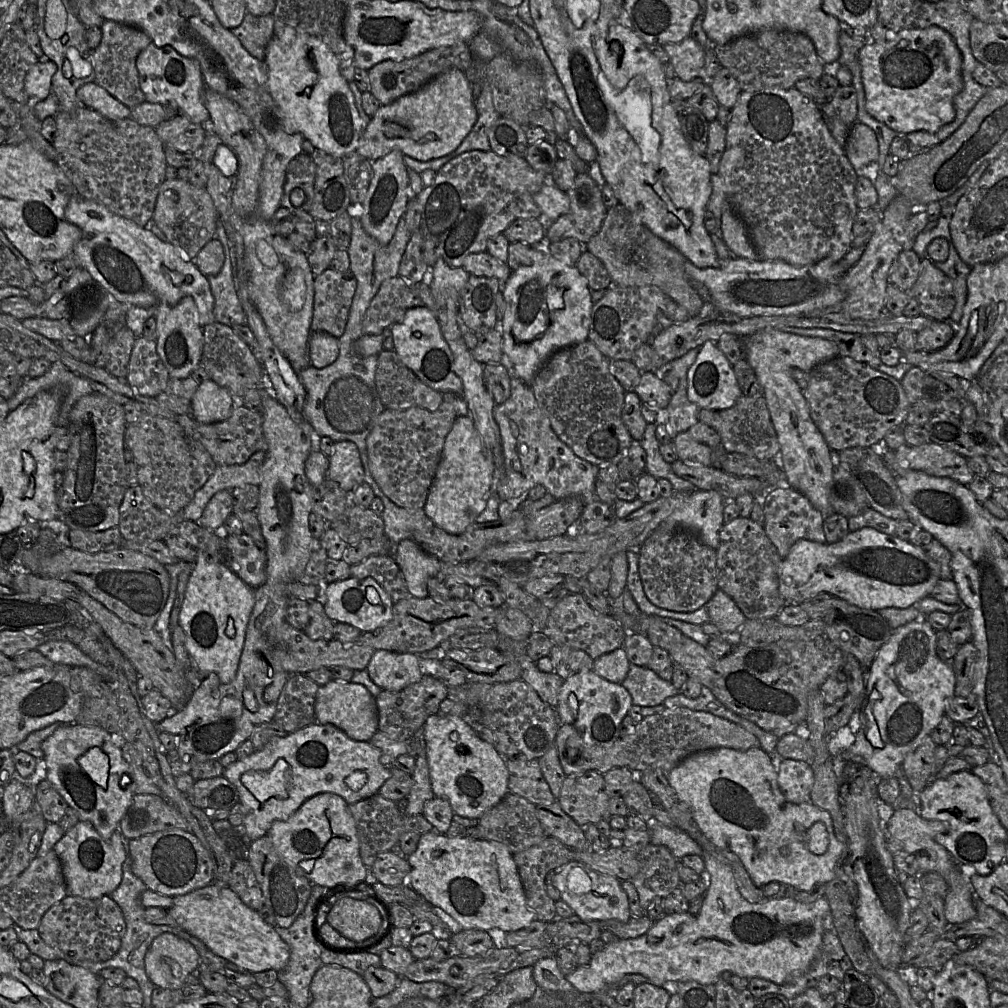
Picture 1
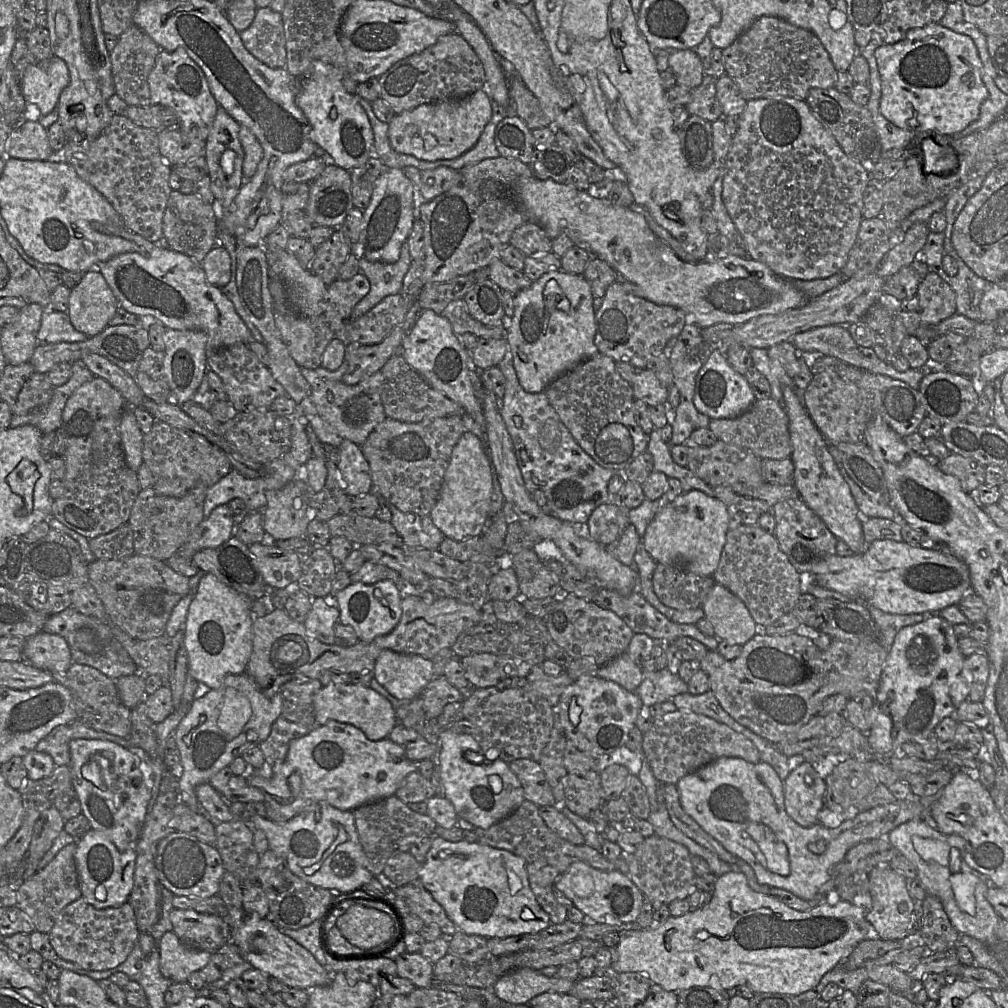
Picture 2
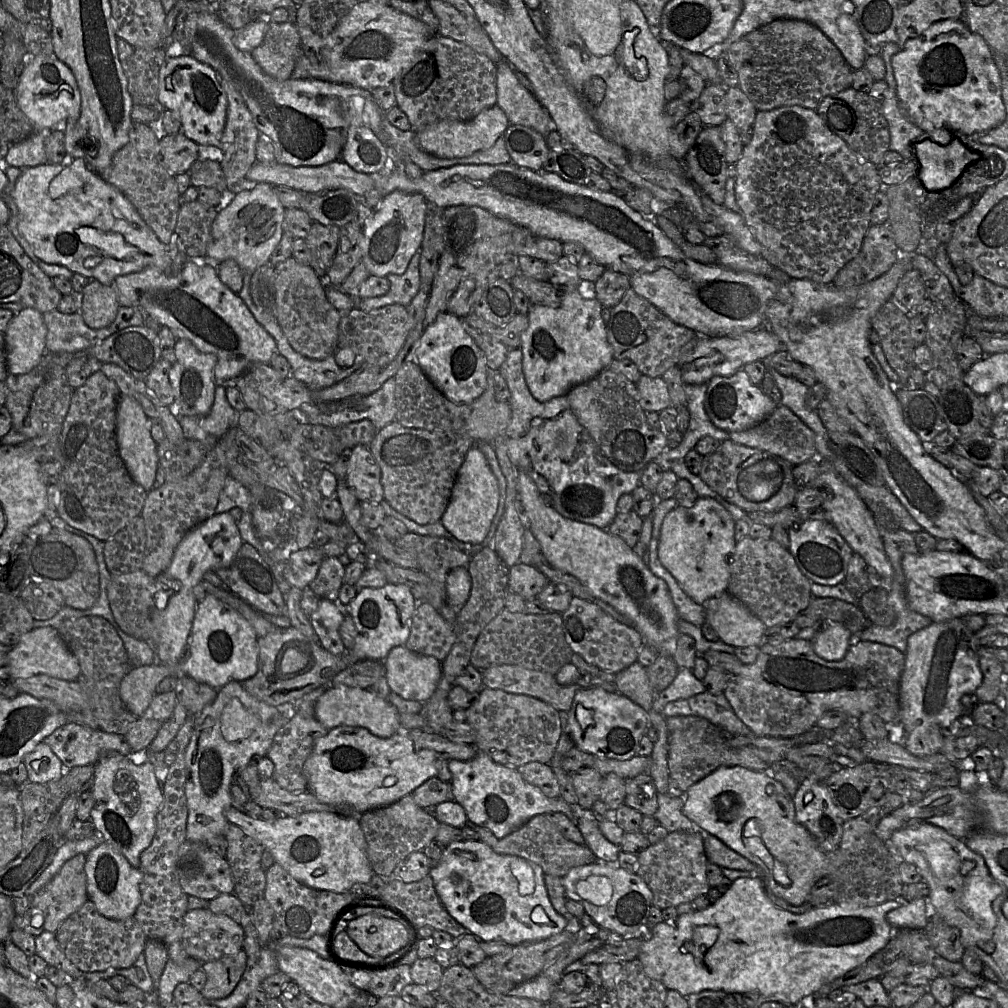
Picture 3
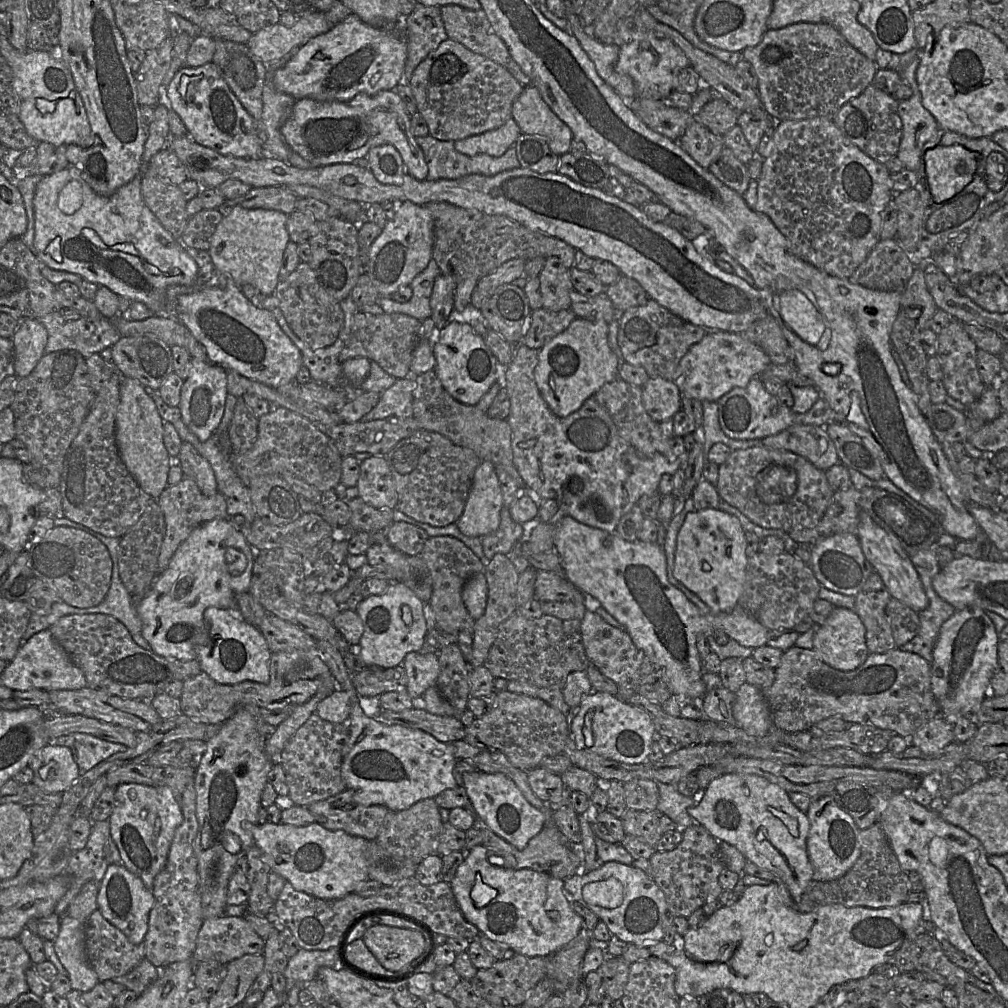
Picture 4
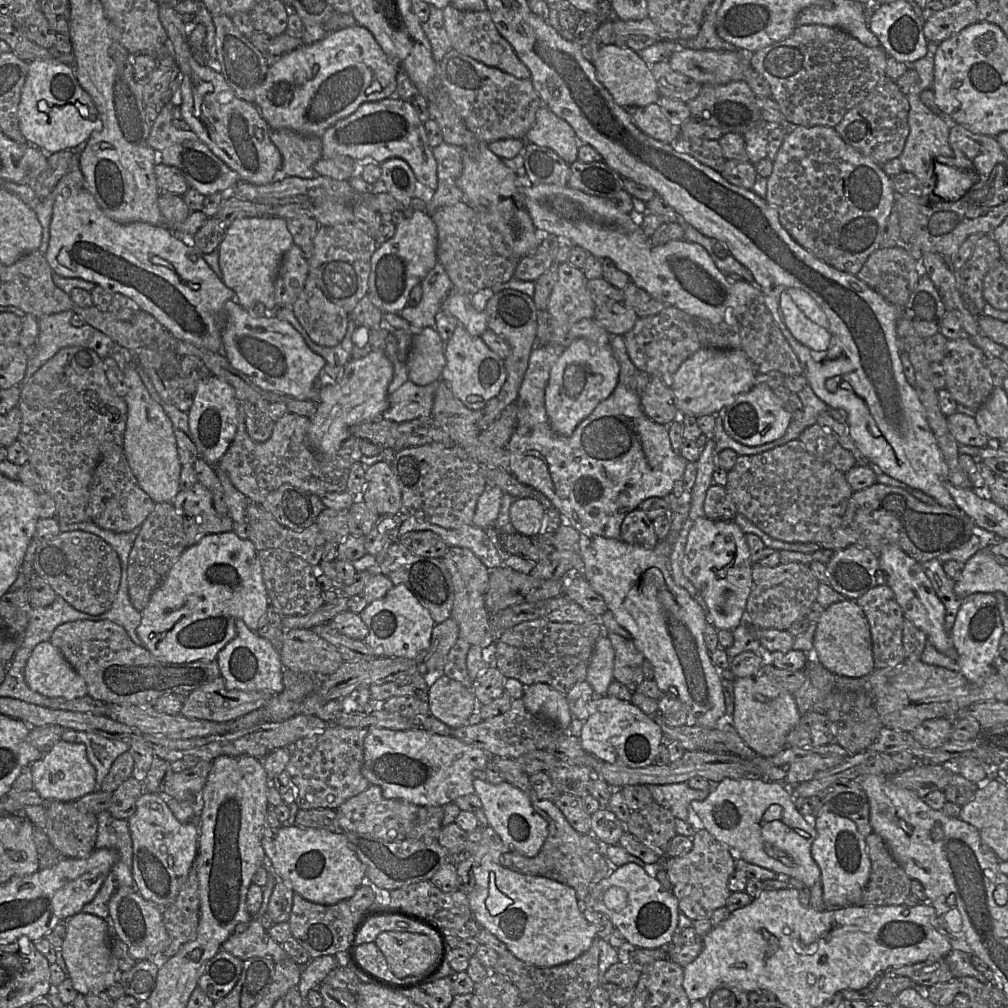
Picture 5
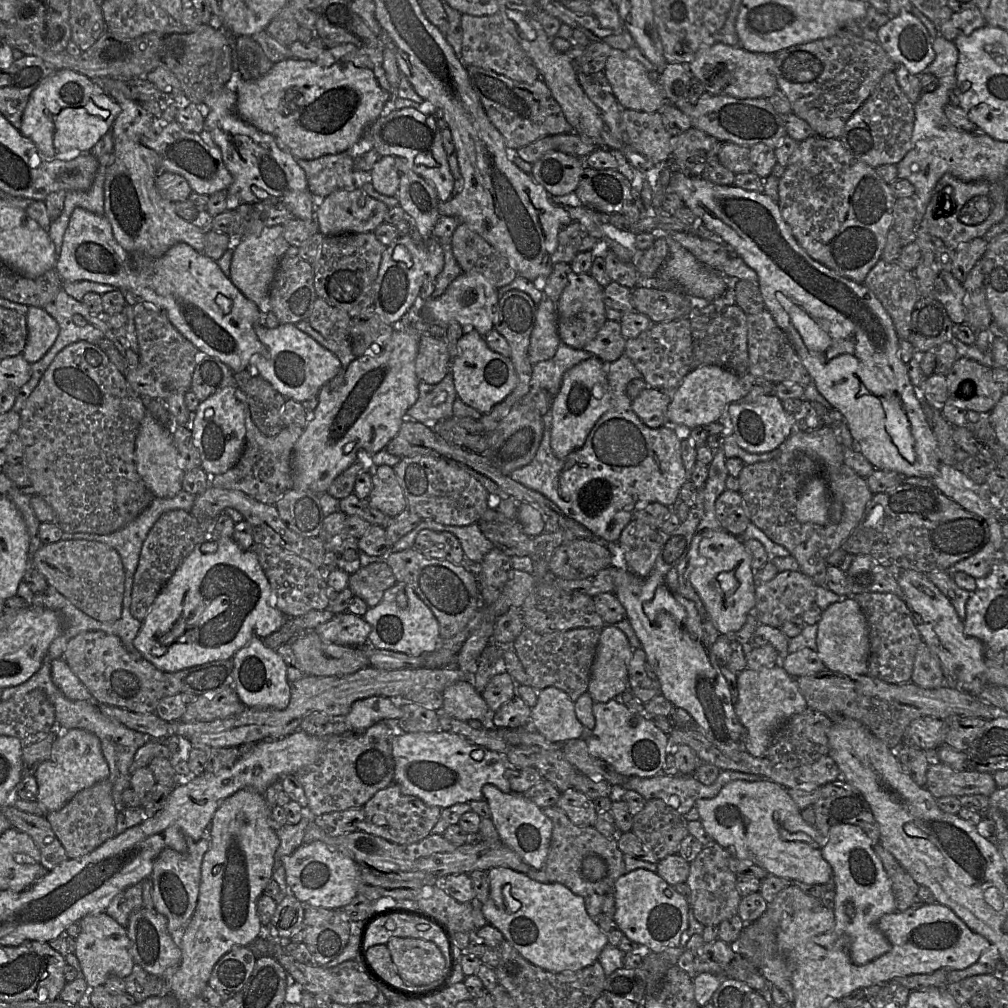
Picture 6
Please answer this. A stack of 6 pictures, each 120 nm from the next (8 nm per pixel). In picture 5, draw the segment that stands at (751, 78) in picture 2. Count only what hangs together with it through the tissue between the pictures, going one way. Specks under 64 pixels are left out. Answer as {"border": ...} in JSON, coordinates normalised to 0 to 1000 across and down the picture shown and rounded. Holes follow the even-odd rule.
{"border":[[[813,24],[793,25],[782,38],[742,53],[742,56],[745,66],[763,82],[765,97],[773,104],[784,126],[821,125],[826,127],[879,75],[881,58],[881,54],[874,46],[861,47],[833,28]]]}

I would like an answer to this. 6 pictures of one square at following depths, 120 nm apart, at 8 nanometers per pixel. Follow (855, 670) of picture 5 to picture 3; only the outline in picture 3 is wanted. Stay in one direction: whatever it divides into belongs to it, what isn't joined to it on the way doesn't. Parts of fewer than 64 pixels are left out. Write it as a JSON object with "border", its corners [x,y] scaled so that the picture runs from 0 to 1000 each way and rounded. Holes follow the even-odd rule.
{"border":[[[834,619],[822,621],[812,627],[807,637],[810,649],[820,656],[835,655],[848,631]]]}

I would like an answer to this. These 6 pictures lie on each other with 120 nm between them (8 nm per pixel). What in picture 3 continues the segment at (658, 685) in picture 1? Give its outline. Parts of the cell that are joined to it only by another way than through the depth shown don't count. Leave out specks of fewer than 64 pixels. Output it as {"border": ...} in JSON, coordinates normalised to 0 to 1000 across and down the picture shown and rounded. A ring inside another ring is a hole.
{"border":[[[677,663],[668,677],[660,685],[650,689],[648,703],[656,707],[658,700],[665,696],[682,694],[698,687],[700,686],[697,677],[691,674],[685,664]]]}

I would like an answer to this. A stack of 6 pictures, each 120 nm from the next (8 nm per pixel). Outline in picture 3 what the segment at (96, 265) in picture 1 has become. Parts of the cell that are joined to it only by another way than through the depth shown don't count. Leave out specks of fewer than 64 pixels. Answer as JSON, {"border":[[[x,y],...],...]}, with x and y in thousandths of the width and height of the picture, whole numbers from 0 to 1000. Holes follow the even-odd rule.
{"border":[[[187,257],[177,271],[165,271],[147,265],[138,270],[117,274],[111,284],[115,289],[118,305],[139,306],[150,317],[160,323],[169,324],[176,334],[188,337],[199,349],[212,351],[212,373],[215,383],[232,378],[251,361],[266,361],[275,350],[273,336],[254,317],[241,297],[219,279],[214,265],[202,262],[198,258]]]}

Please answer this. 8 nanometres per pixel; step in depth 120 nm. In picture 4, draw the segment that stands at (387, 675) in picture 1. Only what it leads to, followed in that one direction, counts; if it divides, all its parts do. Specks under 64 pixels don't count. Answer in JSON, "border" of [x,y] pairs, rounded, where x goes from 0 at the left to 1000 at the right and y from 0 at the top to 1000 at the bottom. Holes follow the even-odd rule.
{"border":[[[407,647],[399,661],[405,673],[403,687],[409,692],[418,691],[426,682],[433,680],[437,666],[434,648]]]}

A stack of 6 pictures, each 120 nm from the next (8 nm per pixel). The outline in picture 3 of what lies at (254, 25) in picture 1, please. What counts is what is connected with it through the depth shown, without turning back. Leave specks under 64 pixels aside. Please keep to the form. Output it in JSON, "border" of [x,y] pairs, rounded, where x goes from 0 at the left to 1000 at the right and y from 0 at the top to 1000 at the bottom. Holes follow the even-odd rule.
{"border":[[[288,20],[280,23],[267,21],[260,43],[248,54],[267,75],[278,80],[289,77],[299,54],[294,25]]]}

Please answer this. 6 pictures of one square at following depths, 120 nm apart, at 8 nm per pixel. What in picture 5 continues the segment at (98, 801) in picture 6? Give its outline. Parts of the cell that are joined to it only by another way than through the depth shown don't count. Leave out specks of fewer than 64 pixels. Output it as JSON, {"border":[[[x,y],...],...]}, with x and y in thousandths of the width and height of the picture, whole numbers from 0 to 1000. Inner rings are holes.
{"border":[[[72,796],[46,798],[45,825],[51,838],[64,851],[85,851],[94,844],[96,809],[79,805]]]}

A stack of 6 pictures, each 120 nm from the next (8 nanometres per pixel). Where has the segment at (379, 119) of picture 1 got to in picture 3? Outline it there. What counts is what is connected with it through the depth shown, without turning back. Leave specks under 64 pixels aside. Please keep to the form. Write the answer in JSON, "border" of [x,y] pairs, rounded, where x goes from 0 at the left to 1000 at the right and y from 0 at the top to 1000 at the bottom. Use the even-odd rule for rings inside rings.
{"border":[[[492,103],[477,110],[466,120],[440,119],[411,130],[418,148],[434,156],[447,158],[466,155],[473,150],[487,147],[493,138],[499,136],[505,124],[502,113]]]}

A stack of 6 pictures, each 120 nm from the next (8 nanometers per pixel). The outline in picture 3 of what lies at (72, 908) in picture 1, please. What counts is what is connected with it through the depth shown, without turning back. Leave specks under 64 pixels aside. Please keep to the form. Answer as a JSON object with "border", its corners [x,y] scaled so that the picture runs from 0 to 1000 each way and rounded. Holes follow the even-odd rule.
{"border":[[[89,893],[59,919],[55,930],[66,951],[84,965],[129,960],[142,945],[146,934],[133,910],[124,913],[103,910]]]}

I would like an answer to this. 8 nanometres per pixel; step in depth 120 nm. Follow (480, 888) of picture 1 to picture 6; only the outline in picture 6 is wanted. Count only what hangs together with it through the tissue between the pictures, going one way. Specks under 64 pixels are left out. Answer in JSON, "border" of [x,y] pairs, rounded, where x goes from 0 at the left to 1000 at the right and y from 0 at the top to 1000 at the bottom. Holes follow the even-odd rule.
{"border":[[[487,861],[483,867],[486,884],[483,894],[477,897],[477,904],[484,917],[493,921],[500,932],[523,953],[541,963],[557,965],[573,963],[593,952],[595,944],[603,937],[603,932],[582,906],[576,889],[556,876],[537,876],[506,861]]]}

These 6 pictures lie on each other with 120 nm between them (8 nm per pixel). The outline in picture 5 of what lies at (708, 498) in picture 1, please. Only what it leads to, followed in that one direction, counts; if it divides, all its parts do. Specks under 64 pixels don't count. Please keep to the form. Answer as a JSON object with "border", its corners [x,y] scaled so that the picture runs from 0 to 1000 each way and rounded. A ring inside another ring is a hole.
{"border":[[[690,515],[683,529],[677,565],[700,597],[708,622],[726,626],[740,615],[746,559],[739,529],[729,517]]]}

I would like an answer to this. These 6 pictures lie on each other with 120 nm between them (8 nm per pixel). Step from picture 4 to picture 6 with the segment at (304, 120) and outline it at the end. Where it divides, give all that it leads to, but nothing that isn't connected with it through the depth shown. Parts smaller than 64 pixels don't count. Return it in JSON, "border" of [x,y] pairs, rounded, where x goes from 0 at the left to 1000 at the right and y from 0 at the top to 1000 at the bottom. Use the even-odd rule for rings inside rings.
{"border":[[[400,107],[378,114],[366,124],[362,134],[376,154],[392,156],[397,173],[411,170],[428,182],[434,189],[436,199],[441,200],[447,196],[450,188],[450,177],[437,133],[438,128],[444,126],[442,124],[438,116],[424,114],[412,107]]]}

